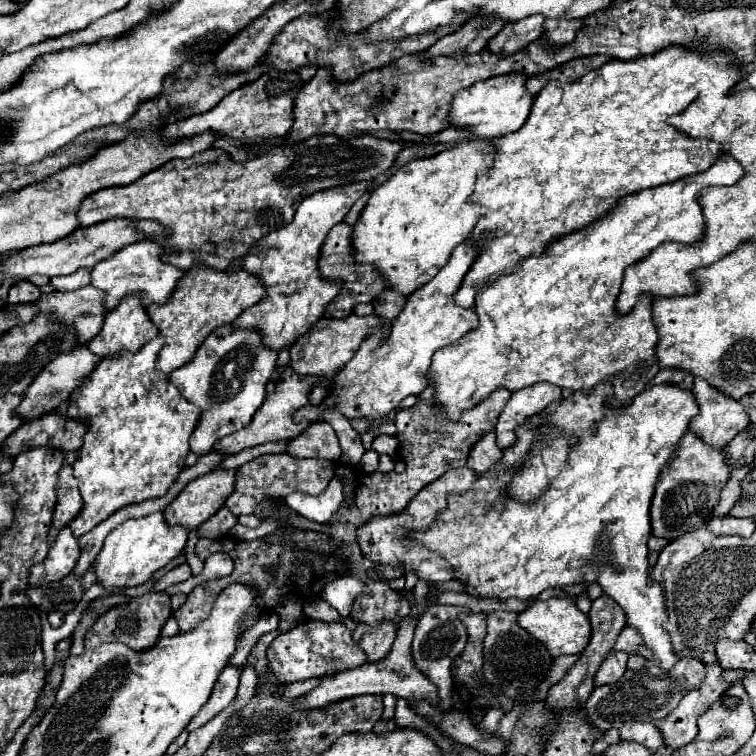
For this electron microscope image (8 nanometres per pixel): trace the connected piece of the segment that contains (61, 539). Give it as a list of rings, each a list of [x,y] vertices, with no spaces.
[[[64,527],[58,533],[56,543],[50,549],[48,557],[42,563],[36,563],[30,567],[28,585],[34,587],[34,585],[48,585],[48,583],[60,581],[74,569],[78,557],[80,557],[78,539],[72,535],[68,527]]]

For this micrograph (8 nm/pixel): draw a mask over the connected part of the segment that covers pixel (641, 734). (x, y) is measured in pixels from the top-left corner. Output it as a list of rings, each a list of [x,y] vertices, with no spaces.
[[[626,723],[620,727],[620,741],[634,741],[644,745],[646,749],[654,751],[662,747],[662,733],[658,731],[656,723]]]

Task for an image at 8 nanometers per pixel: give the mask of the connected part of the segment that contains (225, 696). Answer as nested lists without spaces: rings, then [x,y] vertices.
[[[224,667],[216,685],[214,685],[214,689],[212,689],[210,699],[200,709],[200,713],[188,723],[186,731],[190,733],[190,731],[202,727],[202,725],[206,725],[214,715],[218,715],[224,707],[228,707],[236,697],[238,683],[240,683],[240,671],[236,667]]]

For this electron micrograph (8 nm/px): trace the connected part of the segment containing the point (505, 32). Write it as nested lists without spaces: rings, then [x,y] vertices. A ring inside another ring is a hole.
[[[530,15],[522,21],[516,21],[512,25],[506,25],[490,43],[488,43],[488,49],[492,53],[502,53],[502,55],[508,55],[508,53],[516,53],[520,49],[524,49],[528,43],[536,41],[542,31],[544,31],[544,17],[540,15]]]

